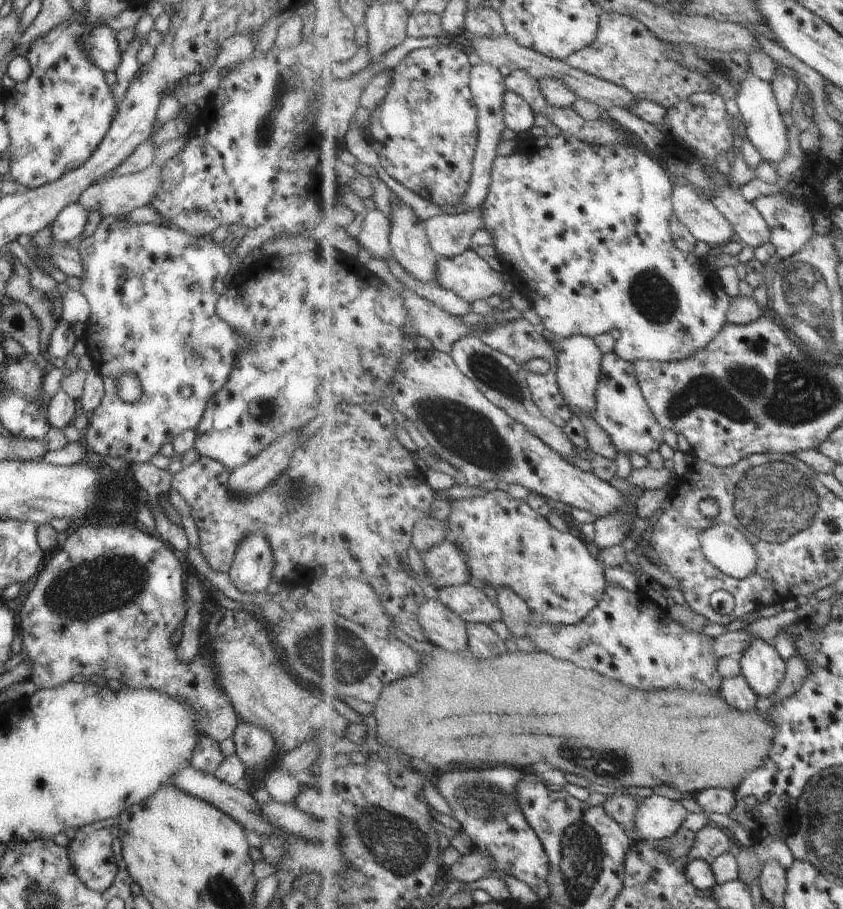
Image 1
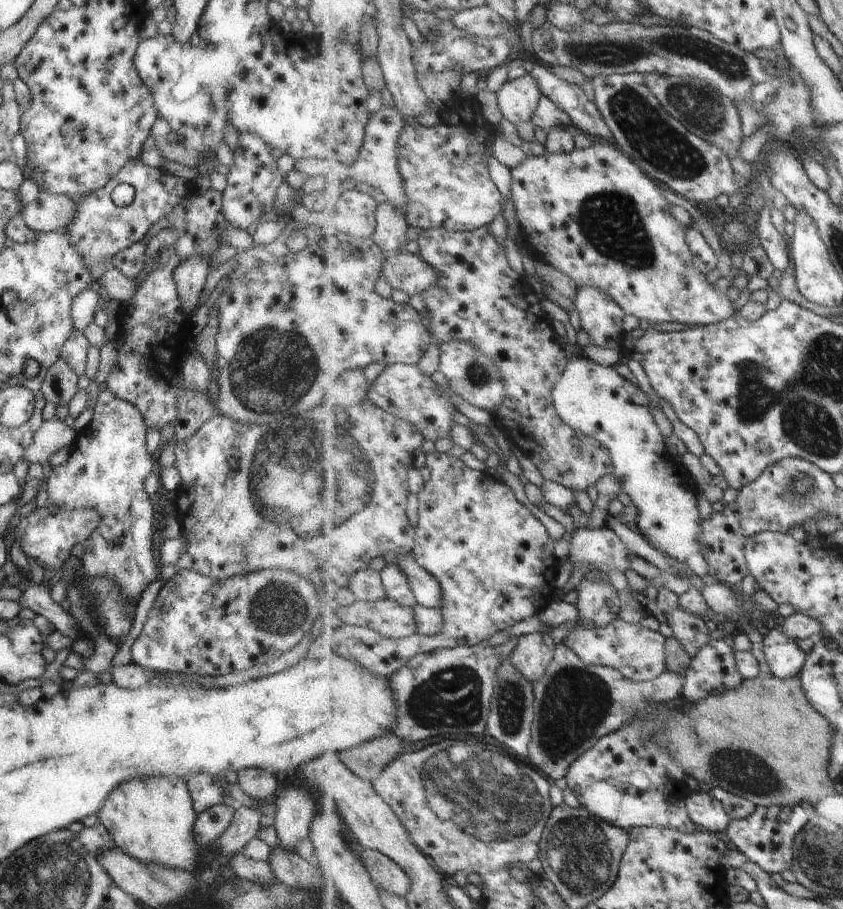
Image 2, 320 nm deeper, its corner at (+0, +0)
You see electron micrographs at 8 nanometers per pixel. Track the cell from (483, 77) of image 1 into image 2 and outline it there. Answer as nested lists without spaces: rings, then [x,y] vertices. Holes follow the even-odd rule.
[[[531,73],[523,78],[509,79],[495,94],[498,108],[502,116],[513,125],[529,122],[534,117],[545,90]]]

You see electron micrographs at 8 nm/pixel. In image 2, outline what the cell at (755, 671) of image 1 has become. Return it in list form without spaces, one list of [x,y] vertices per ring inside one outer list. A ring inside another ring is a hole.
[[[772,629],[763,636],[762,644],[765,660],[773,675],[782,679],[800,676],[808,653],[799,646],[797,640]]]

